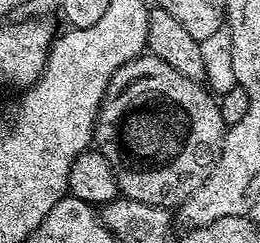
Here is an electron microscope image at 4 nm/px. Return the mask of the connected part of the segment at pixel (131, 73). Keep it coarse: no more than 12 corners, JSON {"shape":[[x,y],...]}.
{"shape":[[146,52],[110,80],[95,146],[124,197],[179,208],[226,129]]}

